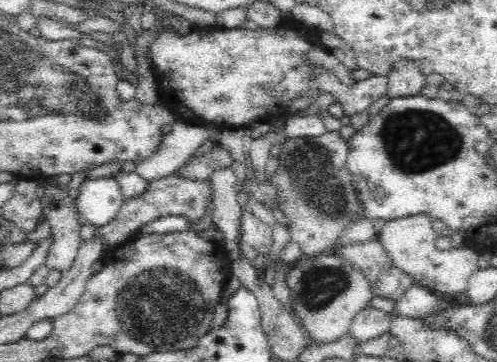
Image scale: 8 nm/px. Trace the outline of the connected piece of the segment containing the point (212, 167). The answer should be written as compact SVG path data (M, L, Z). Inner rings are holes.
M219 145L200 157L192 157L185 165L174 173L174 177L188 179L189 181L205 181L219 168L230 167L231 158L228 151Z

